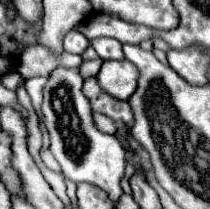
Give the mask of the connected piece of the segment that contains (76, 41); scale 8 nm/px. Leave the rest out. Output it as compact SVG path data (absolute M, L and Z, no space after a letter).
M69 31L69 35L65 35L65 51L67 53L81 55L87 47L89 47L89 41L85 39L85 35L81 35L77 31Z

